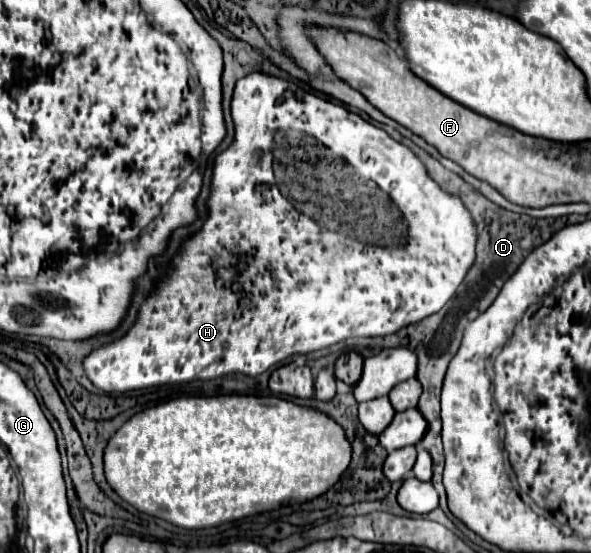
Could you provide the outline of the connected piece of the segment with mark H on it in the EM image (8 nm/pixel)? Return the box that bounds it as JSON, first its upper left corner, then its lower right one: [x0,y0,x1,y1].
[83,71,477,391]

